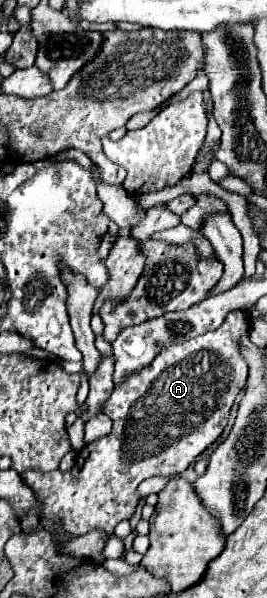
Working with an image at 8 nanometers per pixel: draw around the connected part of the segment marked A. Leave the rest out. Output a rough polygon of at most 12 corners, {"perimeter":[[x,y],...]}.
{"perimeter":[[244,310],[116,384],[72,470],[20,472],[60,528],[114,530],[138,484],[228,424]]}

